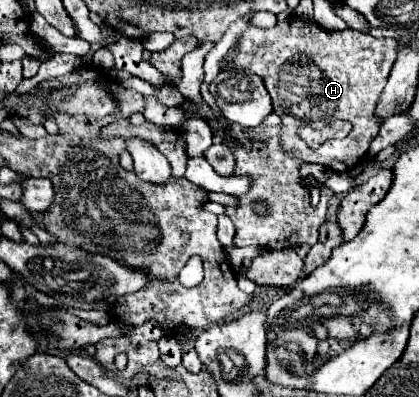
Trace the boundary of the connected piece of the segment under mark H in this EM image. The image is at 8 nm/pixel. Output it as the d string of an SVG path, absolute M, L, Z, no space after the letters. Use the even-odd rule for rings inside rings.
M290 16L284 22L278 22L274 28L268 28L268 30L248 26L232 48L232 62L222 60L220 66L224 70L232 70L232 72L250 70L252 74L258 74L264 80L266 90L272 96L274 112L282 118L282 124L286 130L286 134L282 134L282 148L288 154L294 154L294 156L302 158L304 162L322 164L332 172L346 172L366 156L370 142L378 134L380 120L374 114L374 106L378 102L378 94L386 86L386 80L390 76L396 54L398 54L398 40L394 40L394 38L386 38L386 40L372 38L368 34L362 34L362 32L356 32L350 28L346 28L342 32L328 32L328 30L322 30L312 20L304 22L302 18ZM332 120L350 120L353 126L352 131L347 137L327 141L316 150L310 150L296 134L298 126L302 126L302 124L320 128L320 126L324 126L324 122L332 122Z

